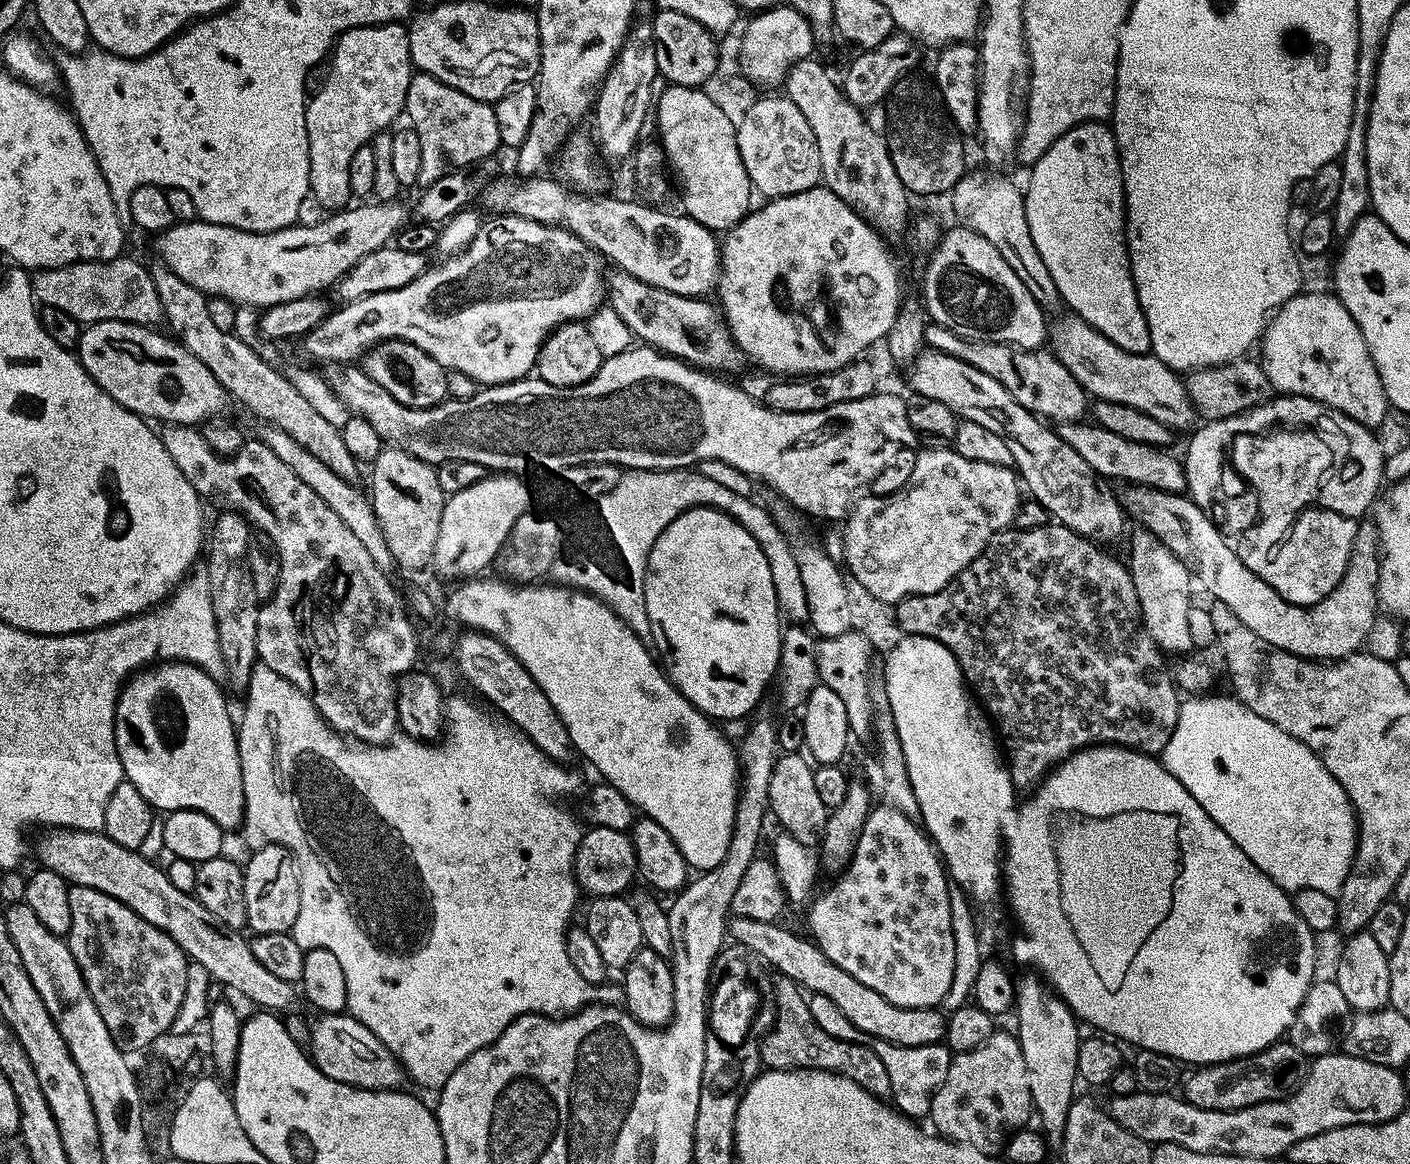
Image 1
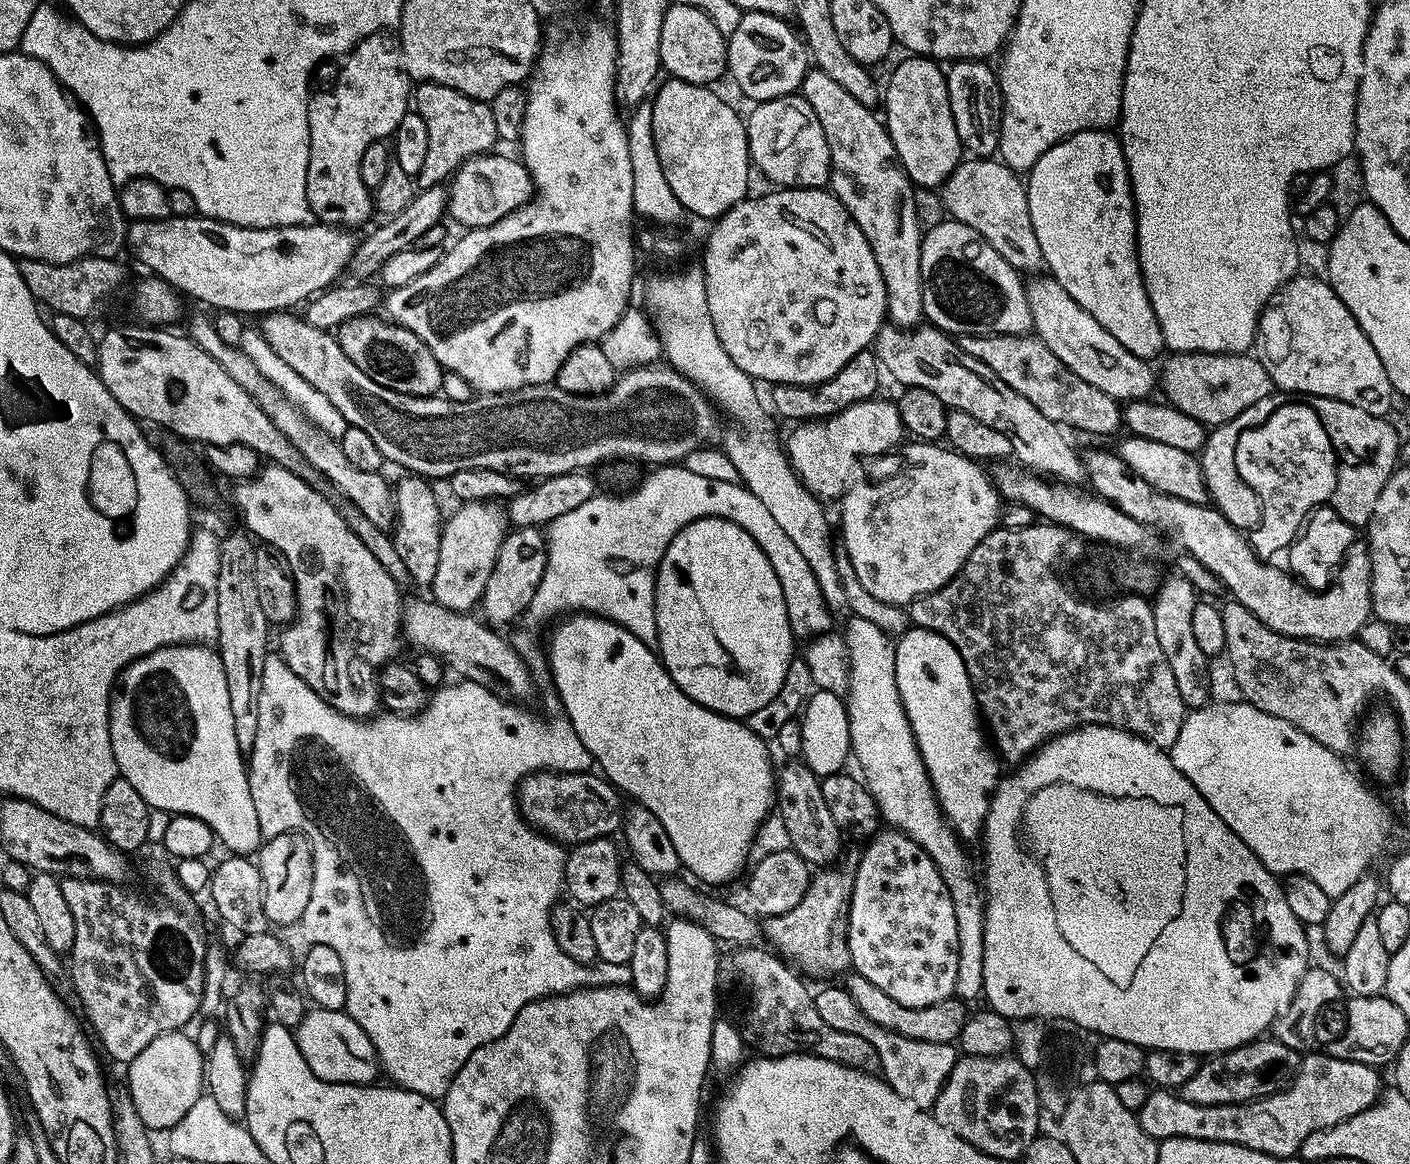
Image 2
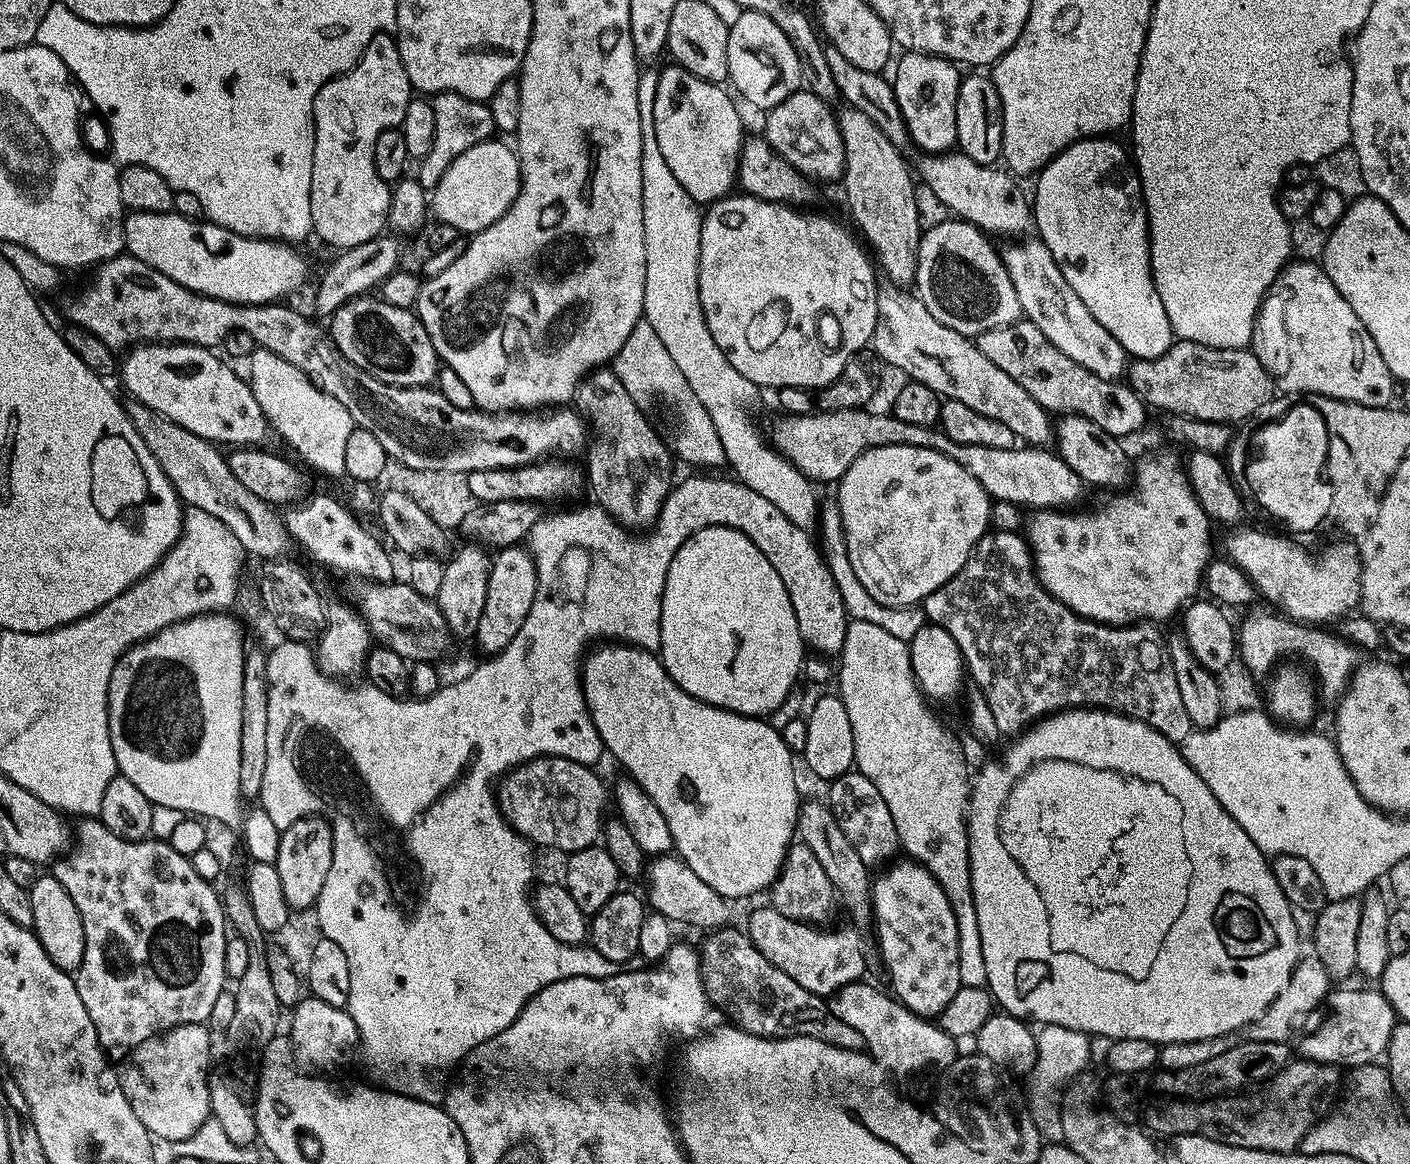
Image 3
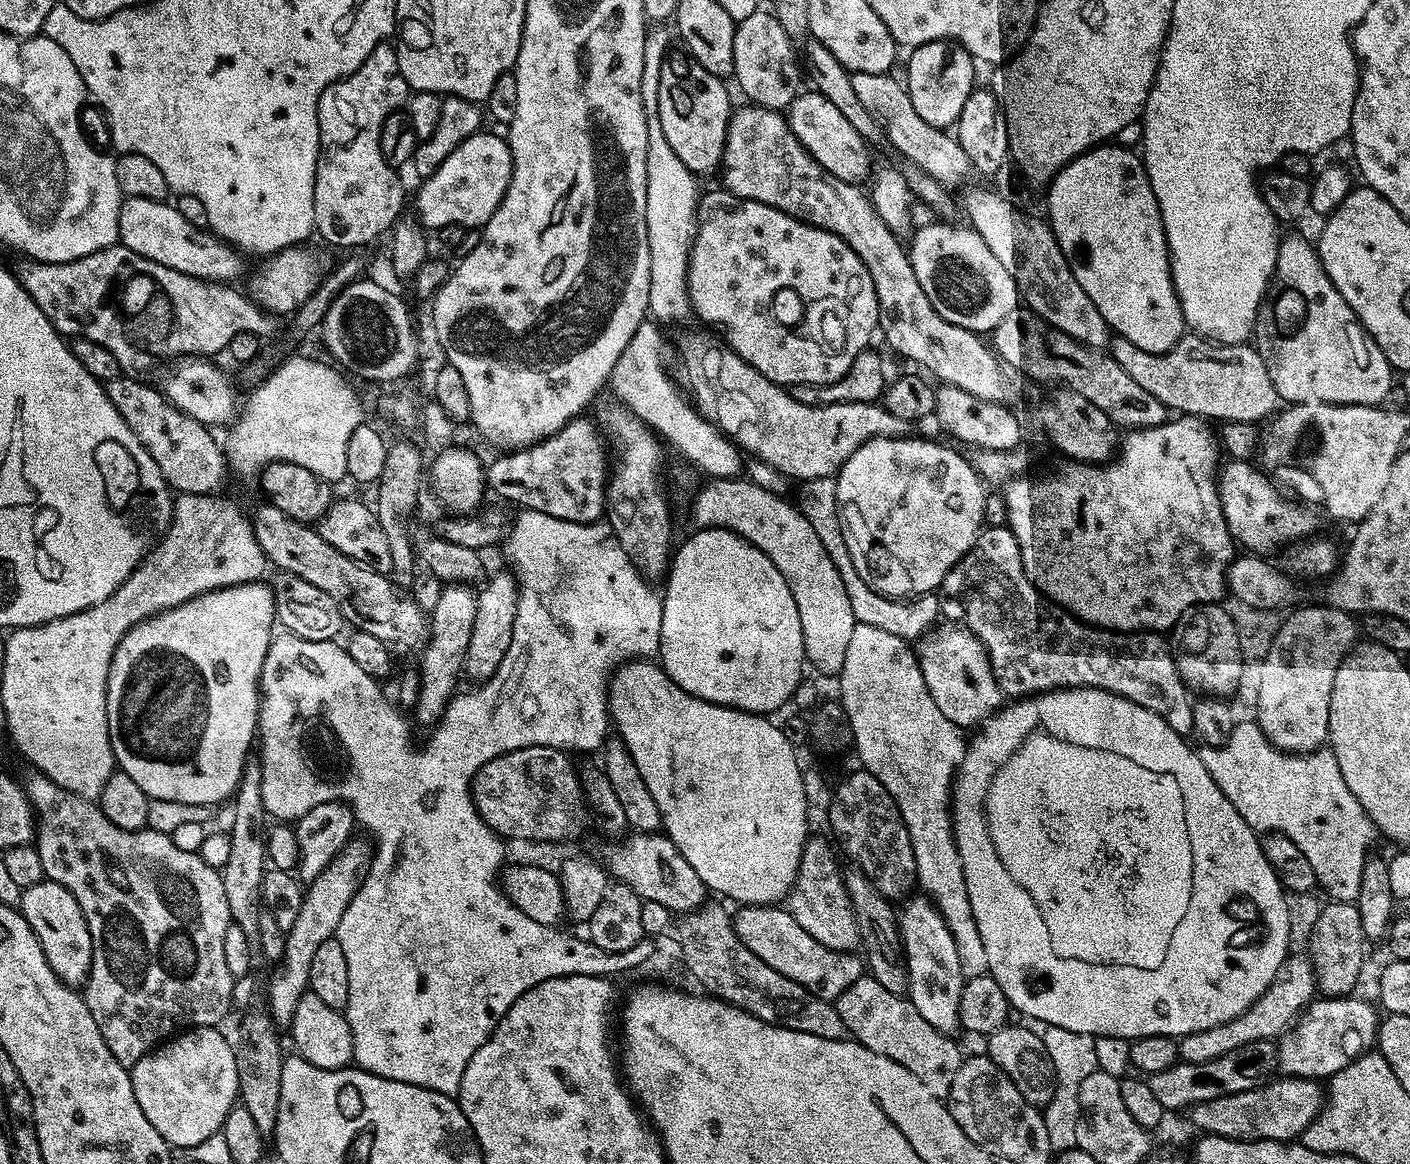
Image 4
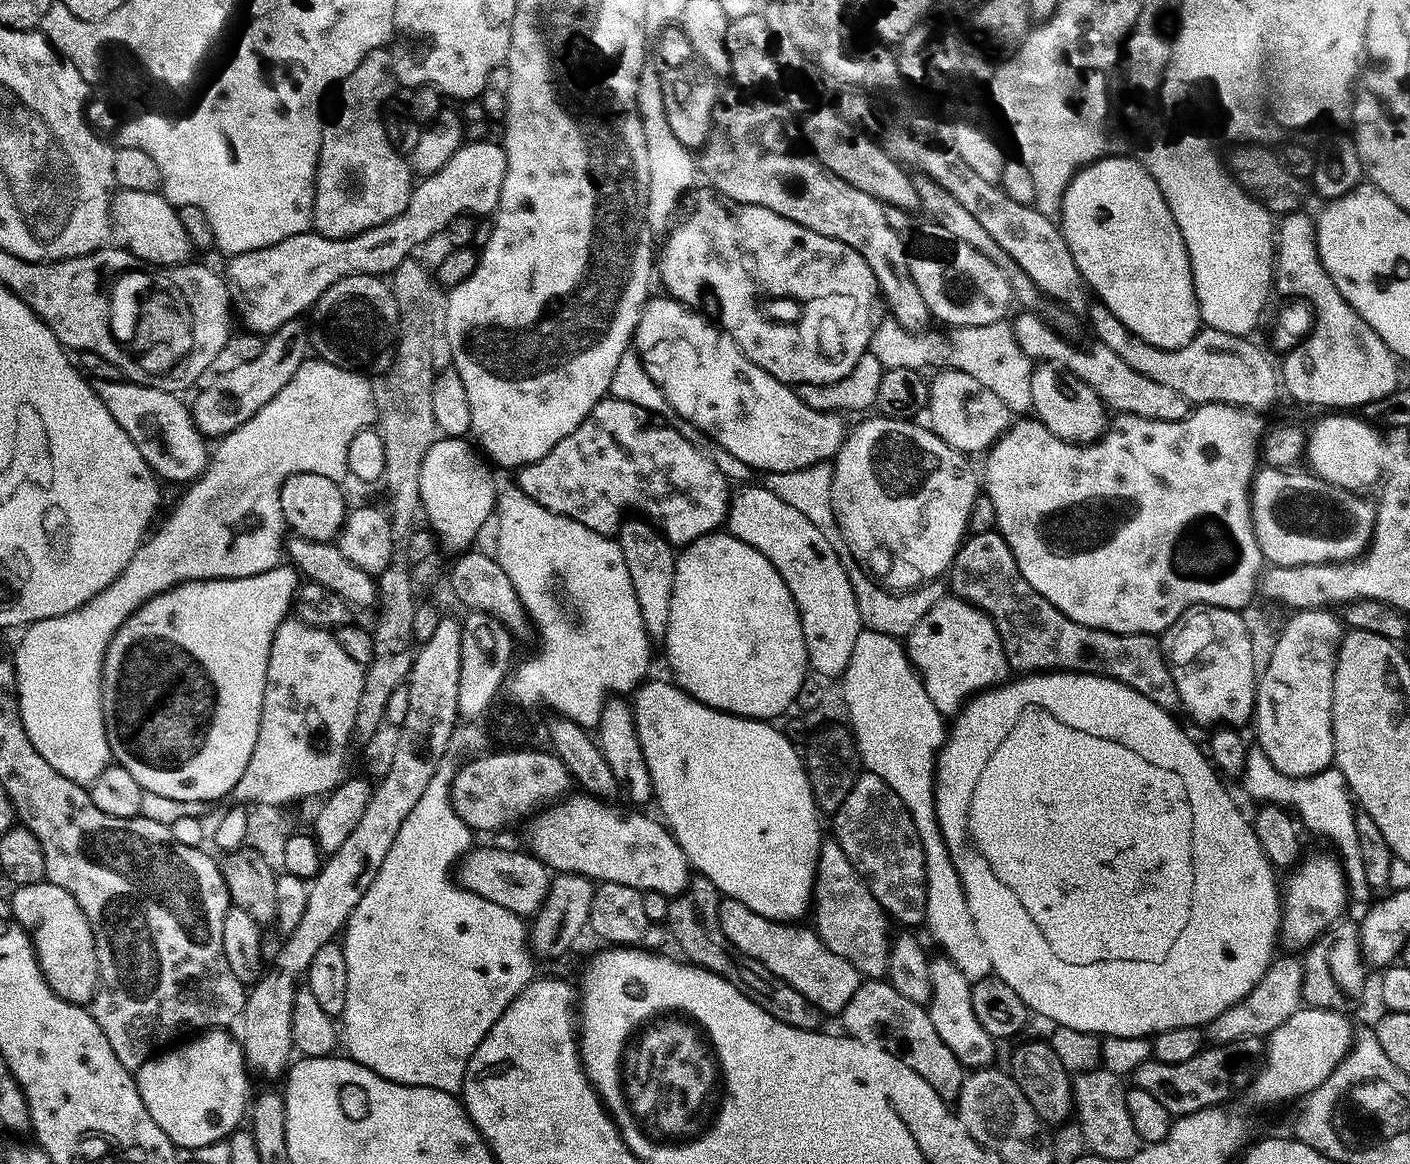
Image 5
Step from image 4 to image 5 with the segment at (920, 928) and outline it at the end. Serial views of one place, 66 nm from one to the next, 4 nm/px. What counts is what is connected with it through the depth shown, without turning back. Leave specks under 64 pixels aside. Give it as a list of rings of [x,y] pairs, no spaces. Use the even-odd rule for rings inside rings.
[[[940,954],[931,961],[932,968],[932,1003],[930,1005],[930,1015],[934,1022],[934,1030],[954,1050],[958,1062],[962,1062],[965,1069],[979,1070],[991,1068],[997,1062],[996,1048],[997,1041],[982,1028],[982,1022],[978,1022],[978,1014],[974,1014],[974,998],[972,997],[973,981],[967,980],[954,966],[954,962],[947,956]]]

